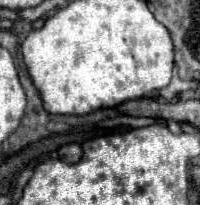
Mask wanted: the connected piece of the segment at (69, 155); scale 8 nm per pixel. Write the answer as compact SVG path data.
M68 144L68 146L62 146L58 154L66 164L76 164L82 158L82 148L80 144Z

